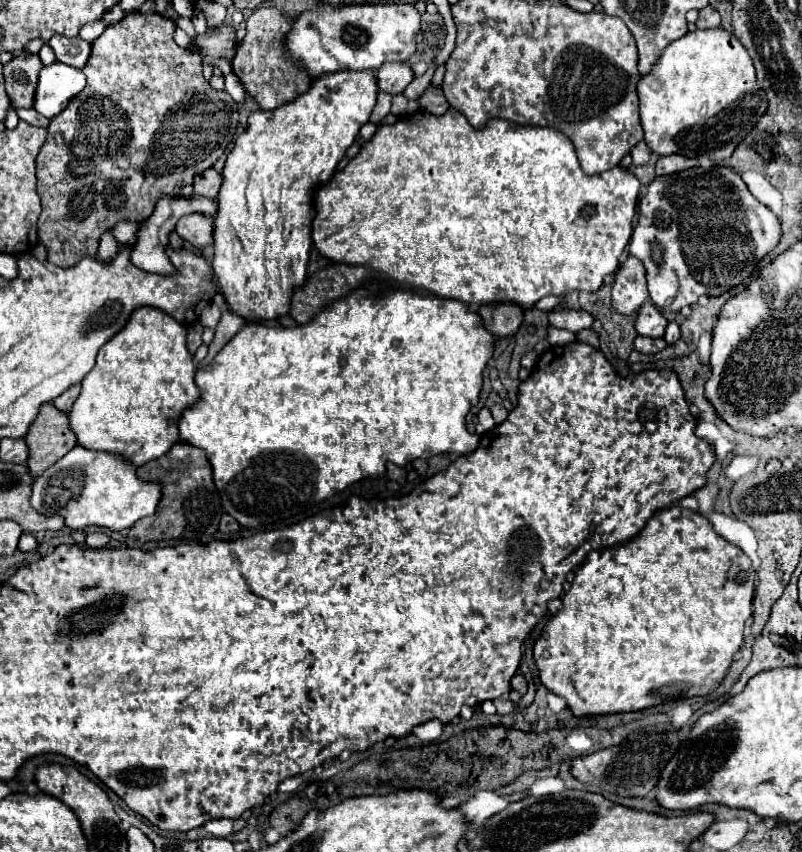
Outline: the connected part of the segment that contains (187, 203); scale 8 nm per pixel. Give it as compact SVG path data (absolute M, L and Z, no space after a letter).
M192 194L190 198L184 198L184 196L164 196L158 200L156 208L154 208L154 214L142 224L142 230L138 230L138 238L136 238L136 244L132 248L132 262L146 270L146 272L154 272L154 274L172 274L174 272L174 266L168 258L168 254L164 252L166 244L168 244L168 234L174 230L178 218L182 218L184 214L192 214L192 212L202 212L202 214L216 214L216 204L210 200L210 198L202 198L198 194Z

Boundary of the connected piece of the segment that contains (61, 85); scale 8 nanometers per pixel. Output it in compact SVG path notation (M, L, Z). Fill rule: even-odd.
M56 60L54 64L40 70L34 108L46 118L54 118L68 106L68 102L76 94L82 92L84 86L86 76L82 70Z

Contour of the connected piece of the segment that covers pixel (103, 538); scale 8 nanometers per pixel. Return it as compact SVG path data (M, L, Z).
M94 532L94 534L86 536L86 546L90 546L90 548L102 548L102 546L108 544L108 540L110 538L104 532Z

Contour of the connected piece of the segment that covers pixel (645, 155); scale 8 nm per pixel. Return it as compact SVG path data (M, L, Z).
M638 142L634 148L632 148L632 164L634 166L640 166L640 164L646 164L650 160L650 150L646 148L644 142Z

